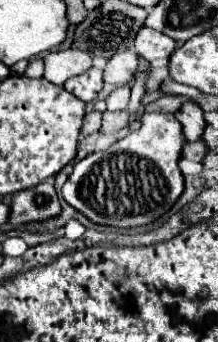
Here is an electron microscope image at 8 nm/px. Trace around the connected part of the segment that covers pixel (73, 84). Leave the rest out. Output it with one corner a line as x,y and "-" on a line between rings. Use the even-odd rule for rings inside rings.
92,66
88,72
80,74
80,76
72,76
68,82
64,82
64,88
68,92
72,92
74,96
78,96
84,102
96,100
98,92
102,90
104,80
102,80
102,70

